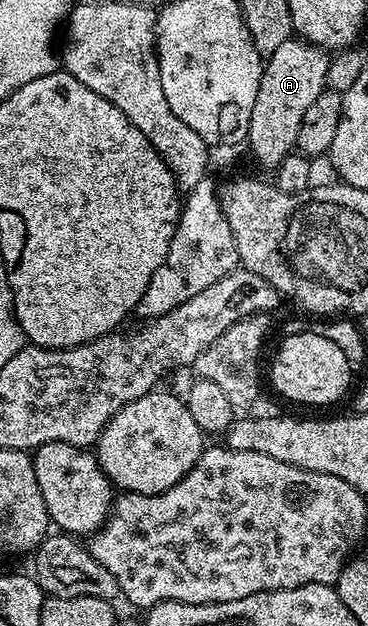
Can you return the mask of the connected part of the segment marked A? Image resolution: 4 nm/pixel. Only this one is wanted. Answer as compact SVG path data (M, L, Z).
M292 38L281 42L277 50L273 50L266 57L263 64L263 77L257 82L255 101L249 119L253 121L253 143L249 150L257 150L254 156L261 158L261 166L267 161L265 144L277 144L289 156L298 142L298 131L301 130L303 119L309 106L313 106L324 95L323 88L328 87L327 65L328 53L323 53L322 47L303 40Z

